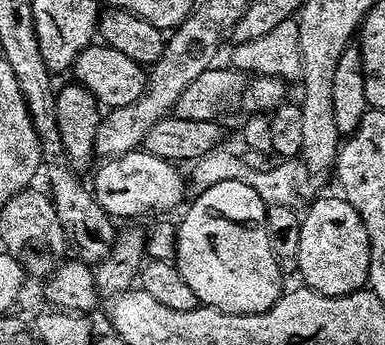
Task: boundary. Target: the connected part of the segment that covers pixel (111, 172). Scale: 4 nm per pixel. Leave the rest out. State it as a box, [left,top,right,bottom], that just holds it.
[92,151,186,219]

